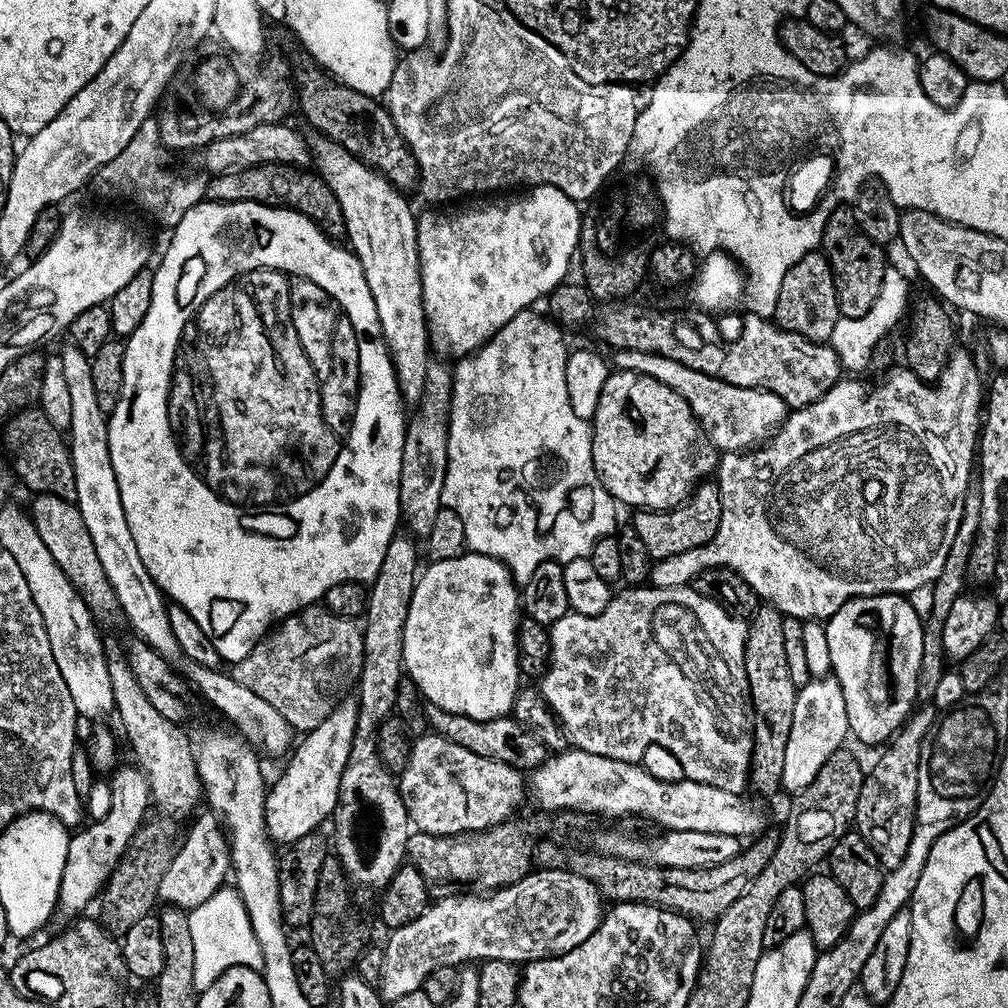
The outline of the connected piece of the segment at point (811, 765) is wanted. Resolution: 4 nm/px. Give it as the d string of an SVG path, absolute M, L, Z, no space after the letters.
M833 676L811 679L806 687L796 693L793 725L786 744L785 765L782 766L781 789L795 794L808 786L822 768L823 762L843 747L844 738L848 735L846 700L842 695L841 684Z

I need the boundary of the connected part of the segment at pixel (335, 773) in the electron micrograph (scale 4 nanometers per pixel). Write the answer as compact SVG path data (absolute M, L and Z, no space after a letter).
M346 696L341 699L341 701L336 704L335 709L330 712L314 728L314 730L305 733L303 735L303 740L301 743L300 741L297 743L297 746L293 749L293 752L291 753L292 758L289 760L284 772L279 776L278 780L273 784L271 783L271 786L267 789L267 792L265 793L265 799L264 799L264 824L267 827L268 837L270 840L274 841L277 845L280 846L287 846L295 841L298 840L298 838L305 837L306 834L315 831L327 817L328 819L335 813L336 806L337 806L337 800L338 800L338 794L340 793L341 788L341 774L342 770L345 769L346 762L349 760L350 756L350 748L353 746L353 740L354 740L354 734L356 733L357 728L357 722L358 722L358 710L357 710L357 702L355 697L352 696Z

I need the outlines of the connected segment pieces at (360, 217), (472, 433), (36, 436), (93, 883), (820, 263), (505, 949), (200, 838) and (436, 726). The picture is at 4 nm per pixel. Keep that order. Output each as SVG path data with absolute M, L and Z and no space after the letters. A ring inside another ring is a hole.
M317 135L310 144L310 156L314 161L316 160L315 167L318 169L320 175L325 182L330 186L330 190L338 198L338 206L342 206L342 214L344 215L344 230L346 233L347 243L350 245L350 251L356 255L358 262L362 266L362 274L366 274L366 286L370 286L370 294L374 298L374 310L378 310L378 322L380 323L380 335L384 337L384 345L388 347L388 353L392 359L392 371L394 379L400 384L400 395L405 401L412 400L411 402L419 401L424 383L426 382L426 370L430 363L430 345L428 342L428 324L424 321L424 303L422 302L422 282L420 281L420 255L418 254L418 242L416 241L416 221L418 219L417 213L412 213L412 208L408 205L408 200L403 191L395 188L391 182L386 179L380 172L374 168L368 167L363 164L357 156L352 156L341 144L336 144L333 140L329 140L327 136Z
M525 310L514 314L502 330L498 330L476 349L471 356L465 356L455 365L452 378L452 409L448 415L448 465L446 466L446 482L442 486L440 503L443 507L454 510L458 518L462 518L462 526L466 529L466 542L471 551L501 560L512 572L513 580L523 582L528 580L538 570L538 566L547 560L567 562L582 560L592 555L594 542L602 536L613 535L617 531L616 508L617 501L602 486L591 488L597 483L596 467L592 461L592 429L589 421L578 418L574 410L570 410L570 394L566 394L566 362L570 351L569 345L564 345L565 333L559 324L547 315L539 316L536 310Z
M36 406L26 408L7 421L6 428L8 428L8 444L16 451L16 476L29 488L29 493L49 492L63 500L75 501L74 466L72 465L72 455L68 452L68 441L57 429L53 428L46 418L46 414Z
M117 767L111 773L112 799L110 814L101 820L93 820L87 826L81 827L80 833L71 837L68 846L68 861L60 883L60 899L58 901L59 915L76 918L88 903L95 901L101 895L102 889L108 882L108 875L116 869L116 863L128 849L134 834L145 823L148 808L150 812L150 793L148 778L139 767ZM84 828L84 829L83 829Z
M820 250L807 252L802 258L798 258L798 262L794 262L794 266L790 266L790 270L786 270L786 278L782 278L774 323L782 330L804 336L815 344L823 344L831 341L834 326L840 319L840 303L836 297L828 257Z
M563 867L545 868L543 870L529 871L528 875L523 876L518 882L508 884L504 888L497 888L491 894L468 894L472 896L444 896L440 901L429 903L428 909L418 918L414 918L414 922L410 922L401 928L391 929L388 944L383 945L384 949L384 969L382 970L382 978L378 985L379 996L384 1002L391 1002L402 998L402 994L414 994L421 991L424 987L424 980L430 974L430 970L438 970L438 966L464 966L469 962L483 962L486 960L505 960L517 966L523 966L534 960L549 960L551 956L561 956L570 950L574 950L574 946L582 946L582 942L586 942L586 938L590 938L590 934L594 934L594 930L598 930L600 921L606 911L605 905L602 903L600 892L596 886L589 882L585 876L579 876L576 873L569 872Z
M202 812L187 825L189 828L184 841L181 844L179 841L178 847L172 853L172 861L166 874L162 874L159 899L165 905L185 910L198 908L202 902L206 902L206 898L225 887L227 880L224 879L229 879L232 853L228 847L225 829L215 812Z
M427 705L425 707L427 723L429 727L447 740L465 746L474 754L479 754L492 761L506 762L511 768L517 768L523 772L531 772L544 764L548 757L548 749L543 742L537 738L531 729L525 728L520 721L513 717L500 717L498 719L478 720L466 715L451 714L442 710L441 707Z

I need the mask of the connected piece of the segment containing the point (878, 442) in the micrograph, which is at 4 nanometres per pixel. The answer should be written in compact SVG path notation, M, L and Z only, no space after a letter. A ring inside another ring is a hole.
M960 347L953 349L948 356L948 364L933 384L919 380L907 366L899 366L864 400L862 381L841 378L813 404L789 411L783 423L771 433L770 439L763 446L740 453L723 453L714 473L722 498L722 522L718 526L718 534L714 534L706 546L686 550L686 554L674 554L674 558L655 561L650 573L651 587L682 588L691 585L705 568L731 568L756 591L763 603L771 604L784 616L793 616L805 622L824 622L846 601L855 600L857 596L875 596L882 592L909 594L918 586L933 583L942 573L946 556L958 533L959 523L962 522L964 496L974 480L974 461L978 456L978 437L982 427L982 374L975 368L971 351ZM756 504L764 508L772 507L772 517L762 517L760 528L756 525Z

